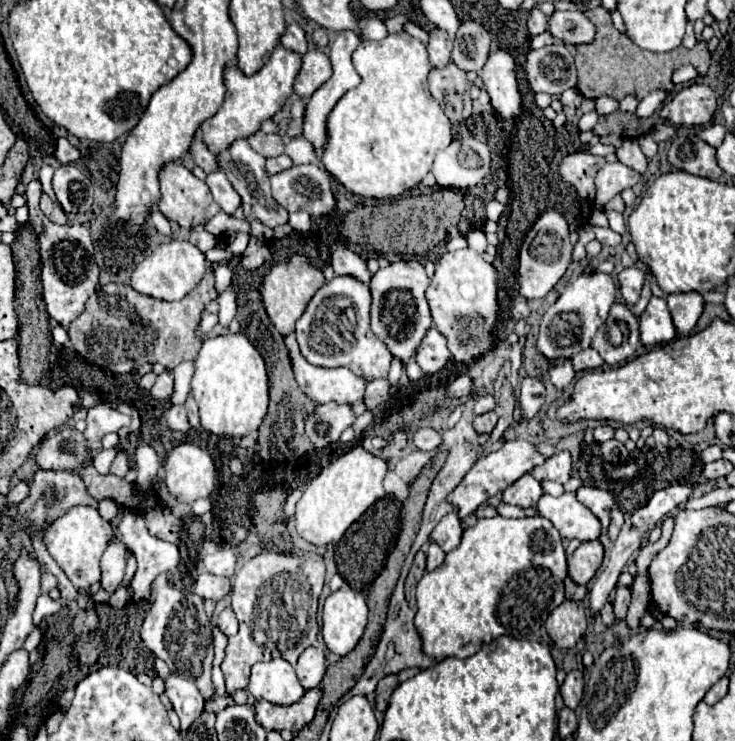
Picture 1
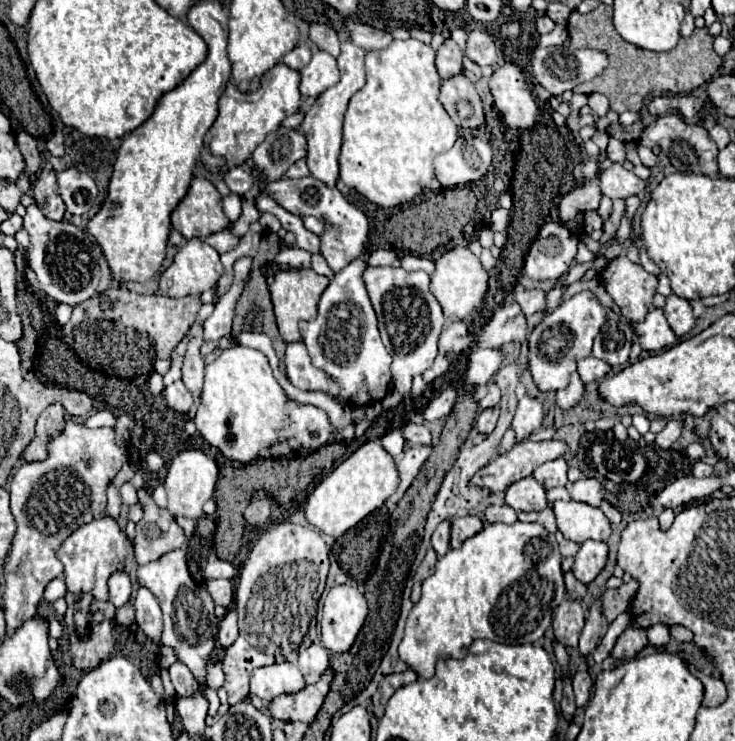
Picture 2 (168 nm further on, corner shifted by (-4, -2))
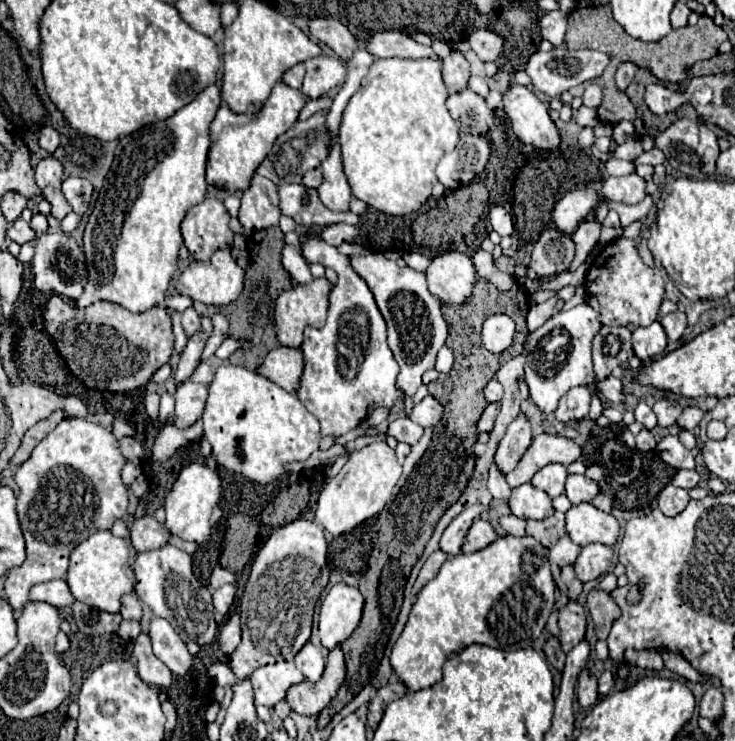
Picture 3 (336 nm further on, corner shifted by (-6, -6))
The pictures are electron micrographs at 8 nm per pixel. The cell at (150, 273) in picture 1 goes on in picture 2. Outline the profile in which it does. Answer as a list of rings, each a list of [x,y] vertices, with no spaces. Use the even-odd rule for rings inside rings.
[[[192,238],[184,246],[178,248],[174,262],[164,270],[164,274],[160,278],[160,294],[170,296],[170,298],[202,294],[206,290],[212,290],[222,274],[224,274],[224,266],[220,262],[218,252],[210,244],[206,244],[198,238]]]

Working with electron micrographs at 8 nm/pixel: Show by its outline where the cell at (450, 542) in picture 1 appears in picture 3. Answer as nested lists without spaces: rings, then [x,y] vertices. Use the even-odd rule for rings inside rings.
[[[476,518],[476,520],[472,522],[468,534],[466,534],[466,540],[464,540],[464,544],[462,544],[462,552],[464,552],[464,554],[470,554],[470,552],[476,552],[476,550],[482,550],[482,548],[488,546],[490,542],[494,542],[496,536],[498,536],[498,534],[494,532],[494,528],[492,528],[486,520]]]

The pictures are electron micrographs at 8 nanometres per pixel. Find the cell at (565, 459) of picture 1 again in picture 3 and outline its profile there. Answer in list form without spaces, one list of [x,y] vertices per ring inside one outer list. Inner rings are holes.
[[[548,464],[542,470],[538,470],[534,474],[534,478],[530,480],[536,488],[544,490],[550,498],[556,498],[560,494],[564,494],[564,484],[566,484],[566,468],[562,464]]]

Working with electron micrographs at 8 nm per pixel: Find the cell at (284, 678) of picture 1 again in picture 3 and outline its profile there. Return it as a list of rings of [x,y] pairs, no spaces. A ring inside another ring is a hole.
[[[280,660],[280,662],[258,668],[252,674],[250,682],[254,688],[254,702],[272,708],[276,702],[284,700],[286,690],[292,684],[304,682],[304,676],[300,674],[300,670],[296,670],[294,662]]]

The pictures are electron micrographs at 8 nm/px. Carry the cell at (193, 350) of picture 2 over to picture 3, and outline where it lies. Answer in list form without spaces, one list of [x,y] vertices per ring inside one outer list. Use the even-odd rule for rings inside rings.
[[[194,308],[184,310],[184,314],[182,314],[182,326],[184,326],[184,332],[186,332],[188,338],[192,338],[194,334],[198,334],[200,332],[200,314]]]

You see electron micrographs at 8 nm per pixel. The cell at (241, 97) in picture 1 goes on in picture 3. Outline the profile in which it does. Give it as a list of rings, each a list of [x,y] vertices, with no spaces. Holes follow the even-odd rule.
[[[282,80],[272,88],[272,94],[264,102],[264,106],[254,114],[234,114],[226,104],[222,104],[210,126],[212,144],[206,162],[206,182],[230,192],[246,190],[248,178],[252,178],[258,164],[268,156],[274,140],[294,126],[304,104],[306,96],[300,90],[290,88]]]

